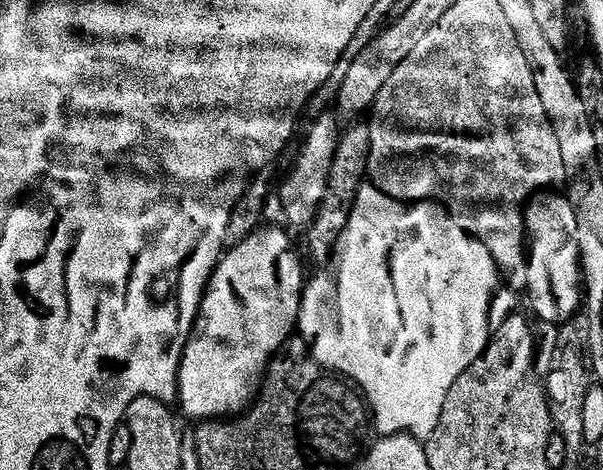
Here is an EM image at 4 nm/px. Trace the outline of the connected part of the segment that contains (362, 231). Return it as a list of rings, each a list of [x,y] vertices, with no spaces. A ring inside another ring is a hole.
[[[371,183],[361,186],[359,195],[355,199],[355,207],[351,211],[351,219],[347,219],[347,227],[343,227],[343,235],[339,235],[336,247],[333,248],[333,256],[327,267],[308,278],[305,293],[301,296],[301,314],[297,320],[297,329],[300,336],[311,346],[311,356],[316,359],[324,369],[332,371],[353,382],[361,390],[370,410],[371,425],[378,429],[381,437],[394,437],[397,433],[403,433],[418,439],[428,439],[439,427],[439,419],[443,415],[443,403],[447,399],[447,391],[451,391],[455,379],[479,359],[481,352],[489,346],[491,336],[491,324],[489,316],[493,313],[493,296],[497,293],[497,281],[499,285],[499,270],[495,259],[491,259],[491,251],[479,243],[471,234],[465,233],[455,223],[444,205],[431,201],[406,204],[404,201],[396,201],[383,191],[379,191]]]

